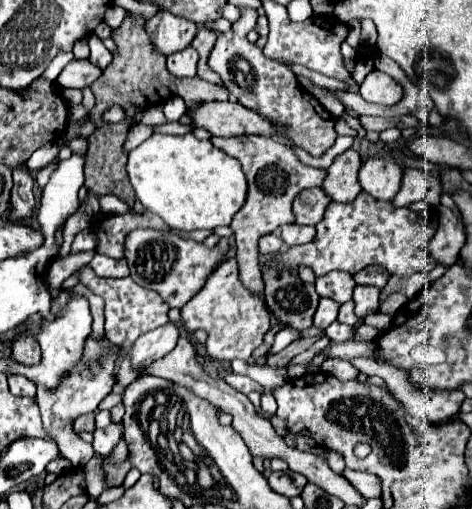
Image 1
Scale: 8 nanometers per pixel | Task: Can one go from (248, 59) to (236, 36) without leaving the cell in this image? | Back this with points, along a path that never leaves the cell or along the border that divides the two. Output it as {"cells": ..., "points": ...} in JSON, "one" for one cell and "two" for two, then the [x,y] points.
{"cells":"one","points":[[244,48]]}

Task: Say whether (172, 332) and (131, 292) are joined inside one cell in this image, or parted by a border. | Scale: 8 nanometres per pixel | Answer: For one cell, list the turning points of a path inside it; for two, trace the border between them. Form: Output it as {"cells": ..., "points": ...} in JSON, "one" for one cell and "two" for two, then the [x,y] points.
{"cells":"two","points":[[121,347],[134,343],[142,334],[147,334],[150,330],[166,325],[166,322],[169,322]]}

